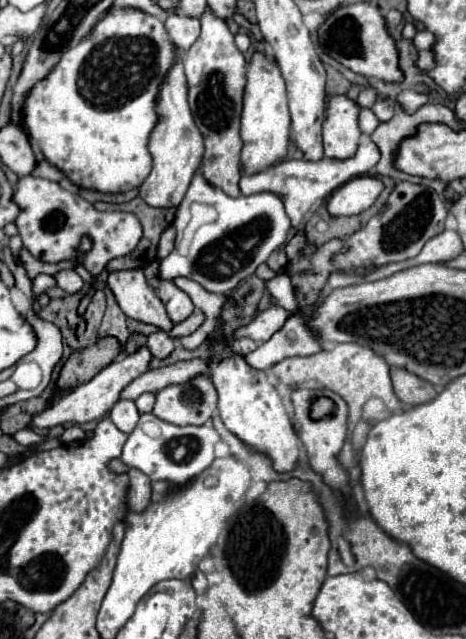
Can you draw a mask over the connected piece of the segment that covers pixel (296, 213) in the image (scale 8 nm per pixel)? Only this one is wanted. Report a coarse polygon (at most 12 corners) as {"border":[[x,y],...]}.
{"border":[[374,143],[346,161],[280,161],[242,175],[242,195],[282,197],[292,227],[380,159]]}

